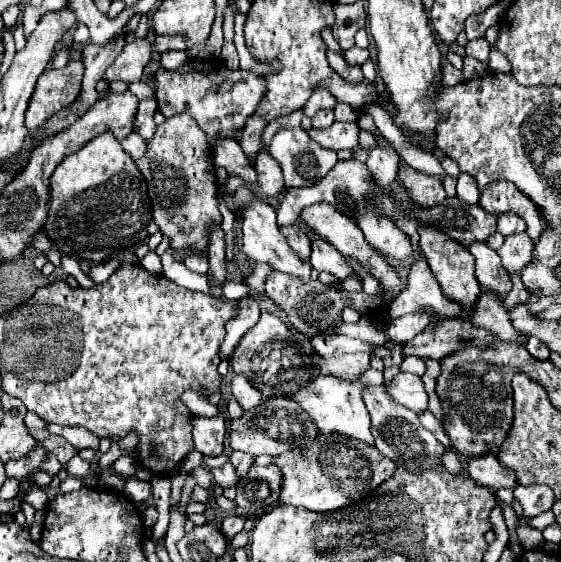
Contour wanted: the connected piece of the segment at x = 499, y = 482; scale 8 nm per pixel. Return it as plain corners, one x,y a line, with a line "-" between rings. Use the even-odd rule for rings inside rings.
482,455
482,457
468,459
468,475
476,483
492,489
494,493
498,489
514,489
518,483
516,473
512,469
506,469
496,459
496,455

